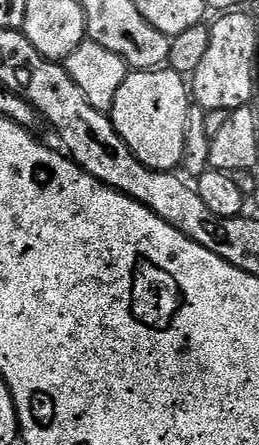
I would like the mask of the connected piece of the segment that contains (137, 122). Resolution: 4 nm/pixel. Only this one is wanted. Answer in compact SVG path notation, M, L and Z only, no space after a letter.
M170 67L155 68L151 72L128 71L117 98L109 111L117 134L129 150L145 166L158 172L175 172L182 165L185 154L185 126L189 88L184 77Z

